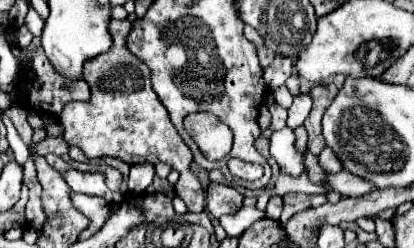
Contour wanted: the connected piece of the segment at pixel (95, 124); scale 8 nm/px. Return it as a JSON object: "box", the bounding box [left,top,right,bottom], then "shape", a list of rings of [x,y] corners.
{"box":[59,21,205,213],"shape":[[[111,21],[113,47],[85,63],[85,81],[91,87],[89,101],[70,102],[63,107],[59,123],[63,125],[63,137],[69,145],[79,147],[87,157],[117,157],[129,165],[151,161],[169,163],[179,171],[177,195],[185,201],[187,209],[199,213],[205,209],[205,189],[191,171],[193,153],[173,127],[169,113],[149,81],[149,67],[127,51],[127,35],[131,23]]]}

